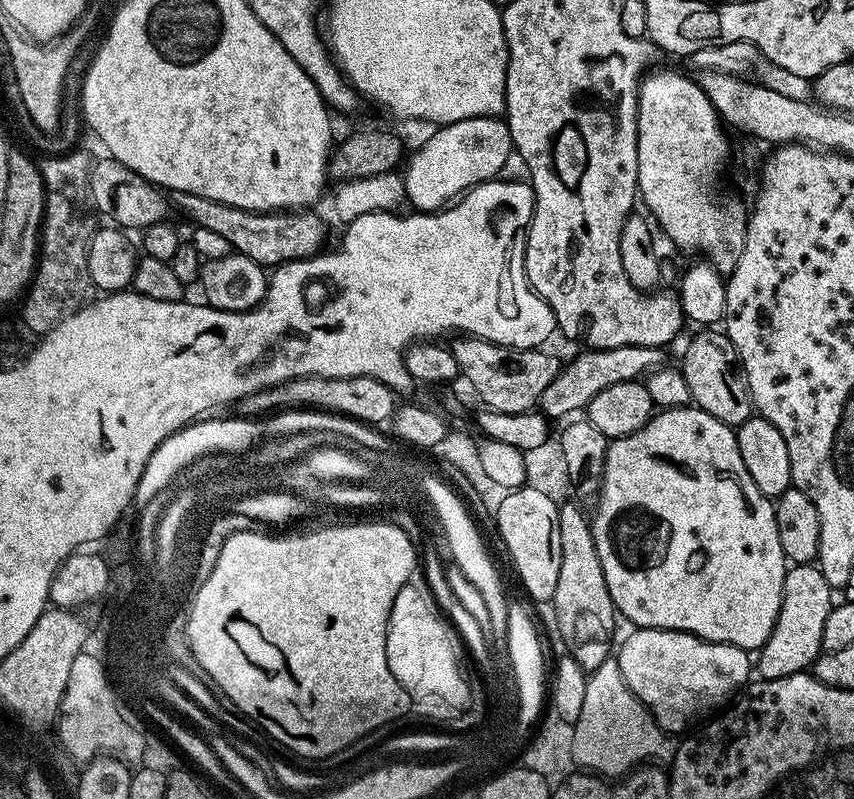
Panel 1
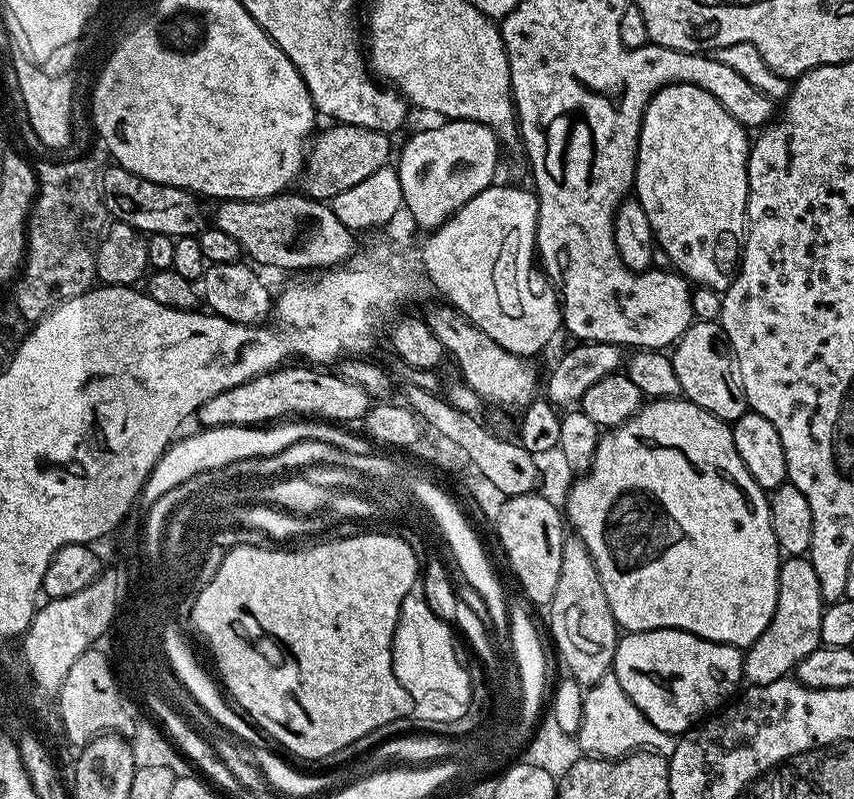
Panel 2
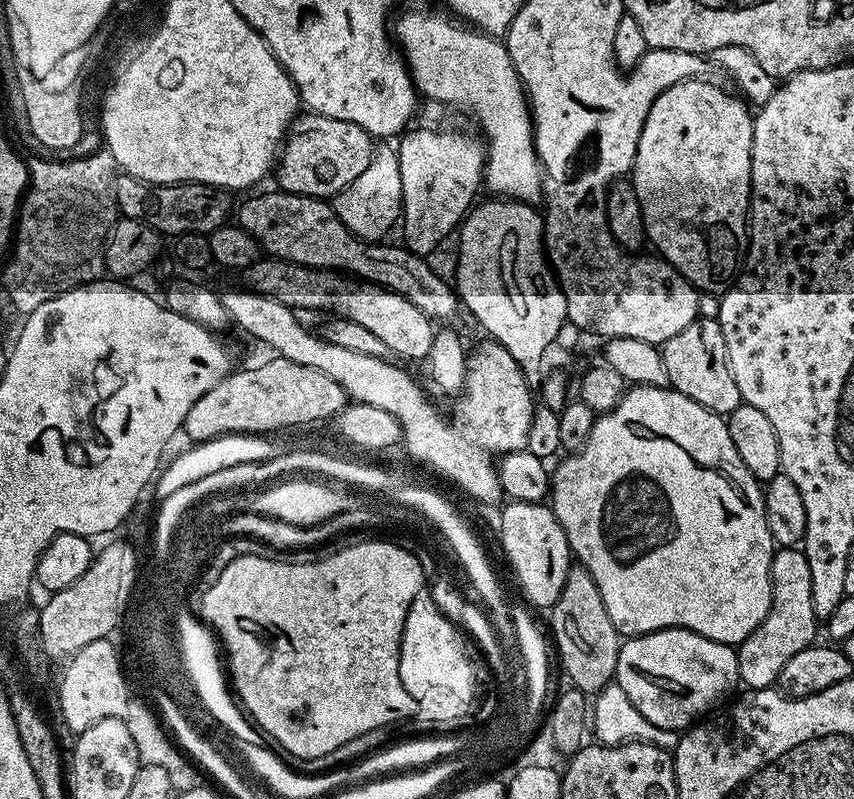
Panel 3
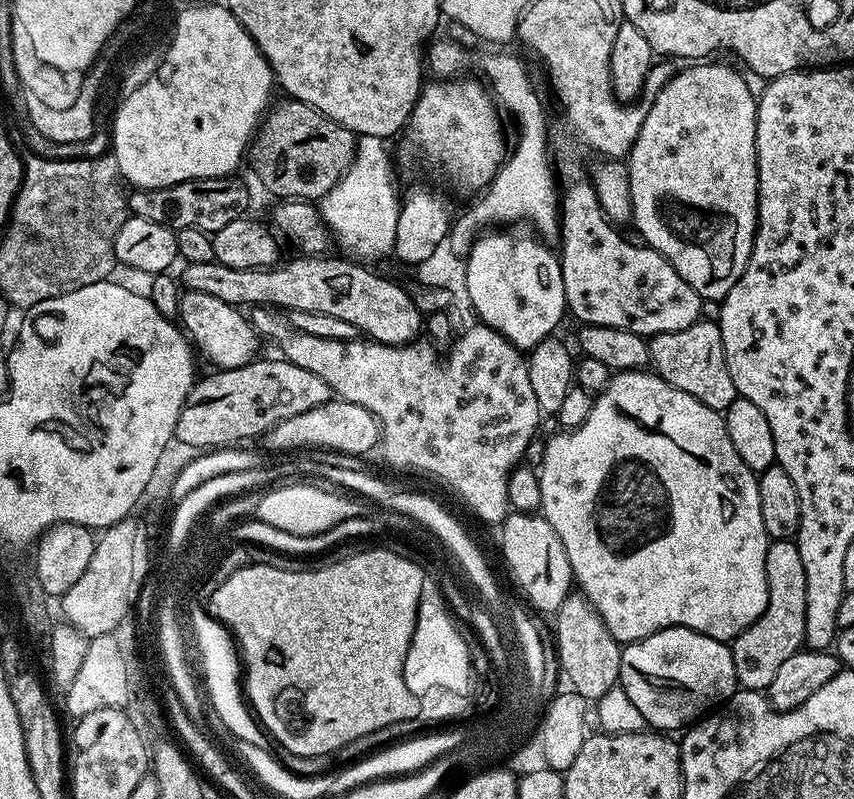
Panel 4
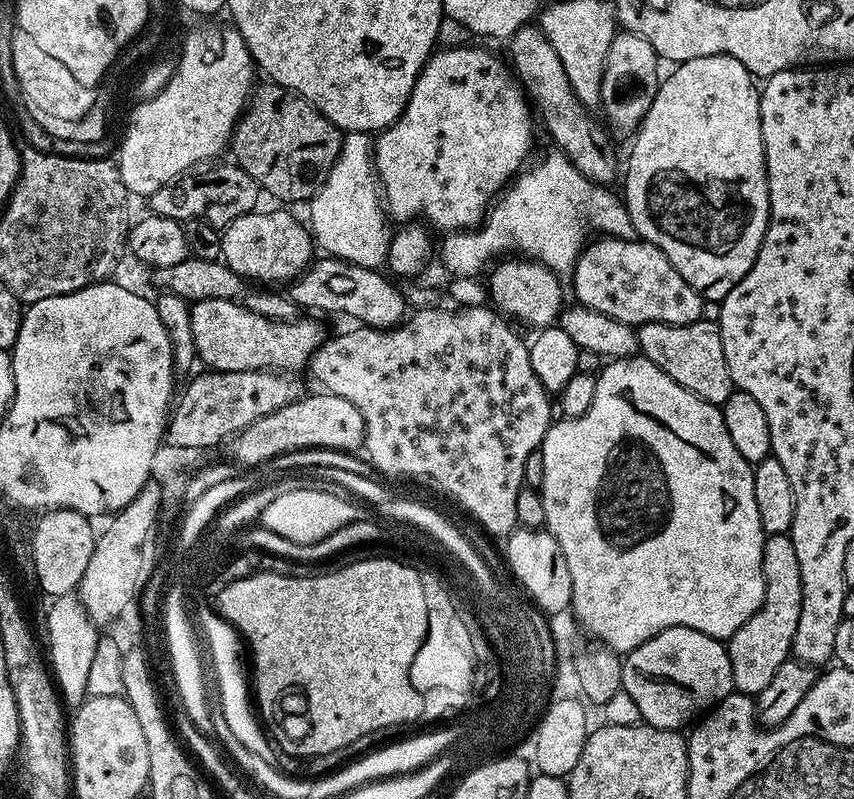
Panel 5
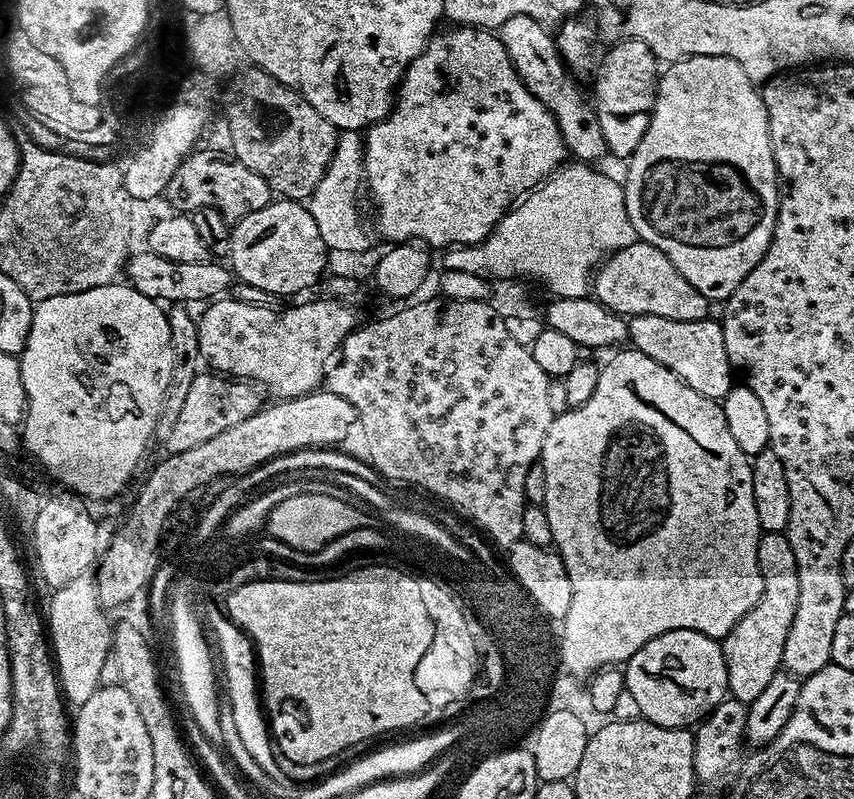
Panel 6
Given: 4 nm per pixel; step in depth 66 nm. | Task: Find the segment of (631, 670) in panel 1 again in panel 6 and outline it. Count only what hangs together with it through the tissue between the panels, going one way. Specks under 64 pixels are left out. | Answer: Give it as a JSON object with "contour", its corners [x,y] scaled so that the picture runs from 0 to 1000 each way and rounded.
{"contour":[[[789,788],[756,804],[752,814],[735,825],[730,832],[731,859],[733,865],[742,869],[747,877],[747,889],[753,900],[781,911],[806,911],[814,909],[829,895],[840,890],[843,880],[852,871],[852,845],[850,824],[842,801],[833,801],[827,793],[813,788]]]}

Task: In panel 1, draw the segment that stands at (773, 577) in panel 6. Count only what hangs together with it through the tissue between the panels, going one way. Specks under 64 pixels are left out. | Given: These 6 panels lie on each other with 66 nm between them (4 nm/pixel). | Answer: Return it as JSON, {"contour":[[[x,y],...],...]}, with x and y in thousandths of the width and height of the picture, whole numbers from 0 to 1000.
{"contour":[[[954,705],[927,706],[919,715],[918,732],[916,733],[916,758],[911,763],[911,773],[906,778],[906,788],[902,788],[902,798],[888,814],[890,822],[884,822],[883,836],[889,850],[905,851],[920,849],[925,844],[950,837],[951,831],[959,824],[963,815],[963,788],[967,780],[967,768],[972,768],[977,755],[977,737],[963,723],[959,710]]]}

